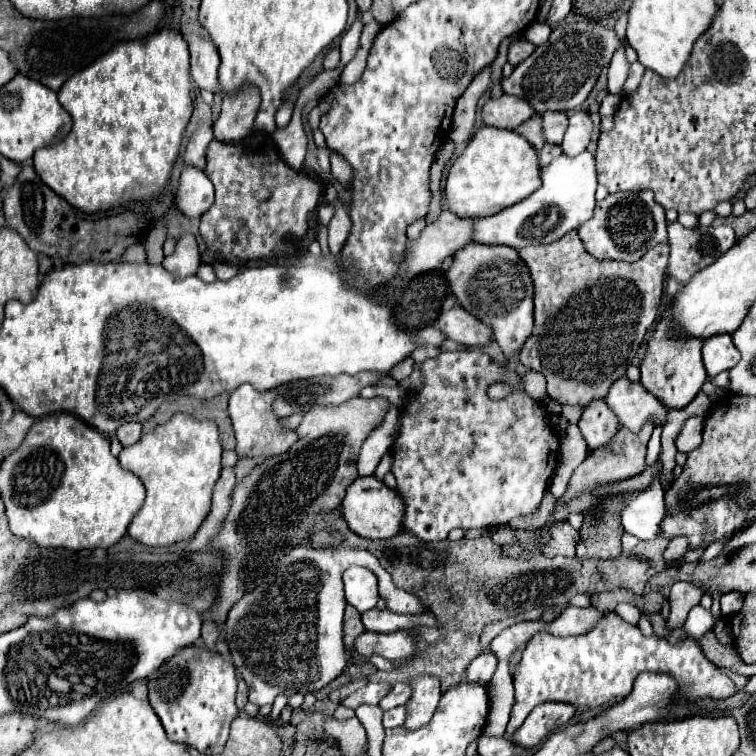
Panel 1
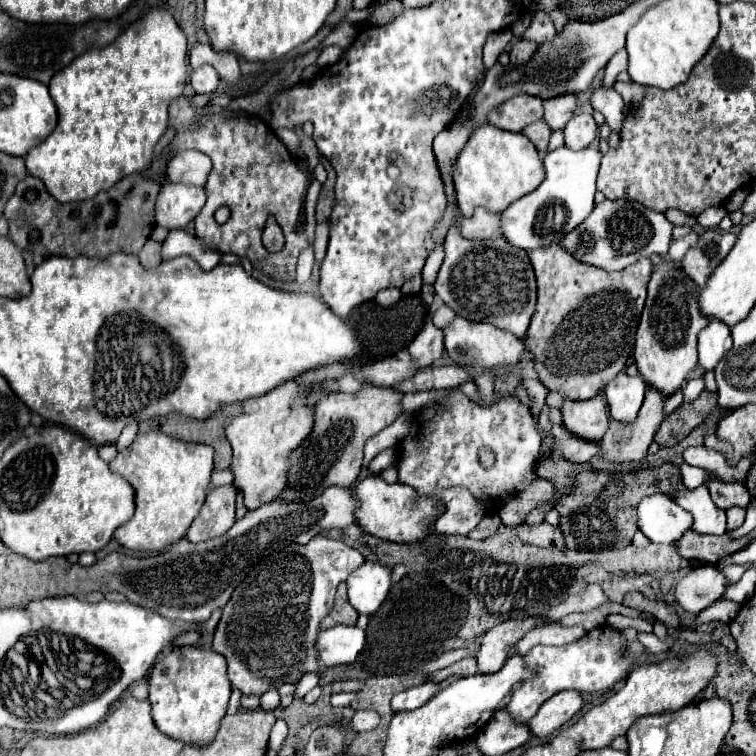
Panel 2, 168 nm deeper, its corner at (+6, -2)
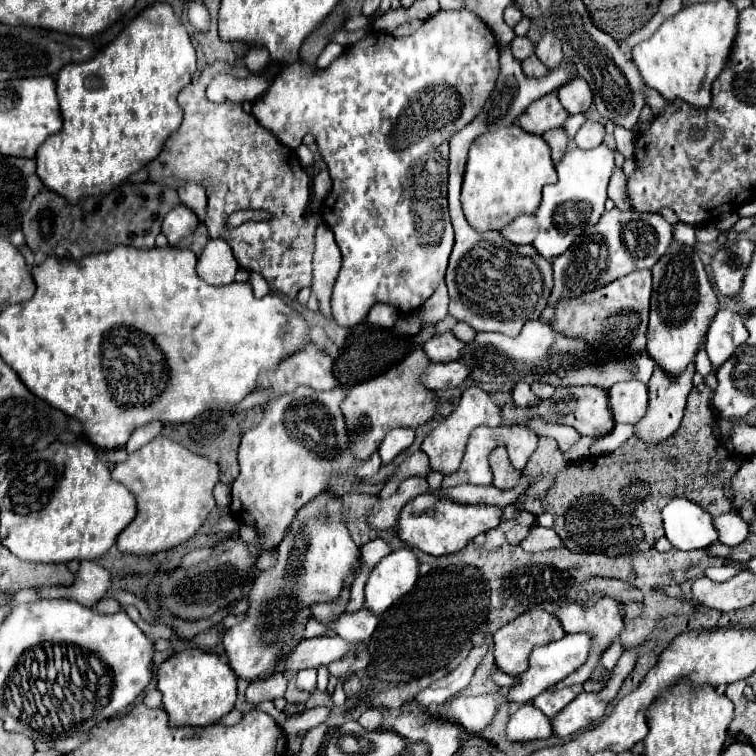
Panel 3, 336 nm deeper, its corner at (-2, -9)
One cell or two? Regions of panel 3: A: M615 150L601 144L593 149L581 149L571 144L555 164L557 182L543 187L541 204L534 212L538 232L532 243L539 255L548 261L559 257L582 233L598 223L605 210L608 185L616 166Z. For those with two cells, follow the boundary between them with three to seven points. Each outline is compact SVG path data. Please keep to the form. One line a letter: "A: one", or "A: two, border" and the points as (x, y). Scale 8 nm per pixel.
A: one

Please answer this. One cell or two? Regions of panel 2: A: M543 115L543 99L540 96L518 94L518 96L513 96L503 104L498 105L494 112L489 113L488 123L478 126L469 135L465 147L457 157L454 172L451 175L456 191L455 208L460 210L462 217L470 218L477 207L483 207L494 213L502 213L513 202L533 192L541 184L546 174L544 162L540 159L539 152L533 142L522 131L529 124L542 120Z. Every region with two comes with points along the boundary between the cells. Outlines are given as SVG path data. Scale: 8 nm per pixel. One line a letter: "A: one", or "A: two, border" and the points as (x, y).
A: two, border (487, 123), (502, 129), (521, 132)

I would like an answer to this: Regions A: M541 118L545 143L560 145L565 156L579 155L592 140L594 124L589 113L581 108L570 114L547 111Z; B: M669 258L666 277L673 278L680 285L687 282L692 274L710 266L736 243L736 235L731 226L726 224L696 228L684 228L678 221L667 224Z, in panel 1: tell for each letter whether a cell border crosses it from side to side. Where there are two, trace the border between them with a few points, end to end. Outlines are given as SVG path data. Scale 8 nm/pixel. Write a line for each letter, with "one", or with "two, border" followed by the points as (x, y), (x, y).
A: two, border (569, 114), (567, 116), (567, 127), (560, 145)
B: one

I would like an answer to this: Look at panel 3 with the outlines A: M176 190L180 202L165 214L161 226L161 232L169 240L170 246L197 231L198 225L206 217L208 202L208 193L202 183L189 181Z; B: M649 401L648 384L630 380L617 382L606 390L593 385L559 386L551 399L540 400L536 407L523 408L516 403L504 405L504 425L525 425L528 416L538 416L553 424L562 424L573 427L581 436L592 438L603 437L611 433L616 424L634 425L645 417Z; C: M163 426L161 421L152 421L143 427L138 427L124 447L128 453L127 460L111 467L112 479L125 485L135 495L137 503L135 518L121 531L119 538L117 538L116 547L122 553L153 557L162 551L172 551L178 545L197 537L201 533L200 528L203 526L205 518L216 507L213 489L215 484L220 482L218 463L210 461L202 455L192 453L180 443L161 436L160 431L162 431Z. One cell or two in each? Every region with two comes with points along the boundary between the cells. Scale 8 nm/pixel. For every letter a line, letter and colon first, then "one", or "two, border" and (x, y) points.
A: two, border (179, 202), (186, 205), (200, 221)
B: two, border (608, 390), (609, 409), (616, 423)
C: two, border (159, 435), (143, 444), (128, 454)

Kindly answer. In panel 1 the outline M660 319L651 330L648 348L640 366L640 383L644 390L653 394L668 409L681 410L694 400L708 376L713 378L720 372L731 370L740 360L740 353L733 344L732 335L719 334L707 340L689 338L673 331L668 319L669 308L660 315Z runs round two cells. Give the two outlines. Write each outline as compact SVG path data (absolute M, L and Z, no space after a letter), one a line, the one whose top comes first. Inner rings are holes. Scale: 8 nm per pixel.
M669 308L660 315L660 319L651 330L648 348L640 366L640 383L644 390L653 394L668 409L681 410L694 400L703 385L708 381L708 375L703 363L702 345L704 340L689 338L687 335L673 331L668 319Z
M719 334L704 340L702 357L707 375L713 378L720 372L735 367L740 360L740 353L733 344L732 335Z

